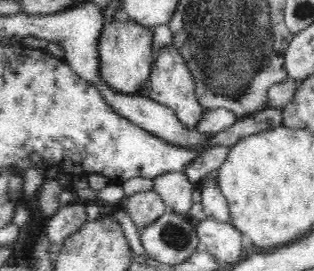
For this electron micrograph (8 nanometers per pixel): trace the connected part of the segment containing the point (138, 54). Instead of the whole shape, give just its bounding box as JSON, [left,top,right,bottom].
[98,20,153,94]

